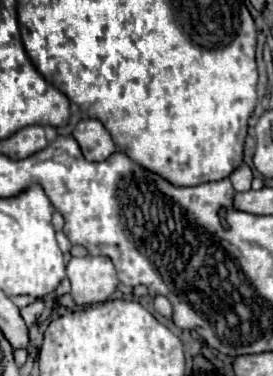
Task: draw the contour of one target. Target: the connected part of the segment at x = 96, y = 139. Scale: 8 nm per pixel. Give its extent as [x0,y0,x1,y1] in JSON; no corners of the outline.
[72,120,114,160]

